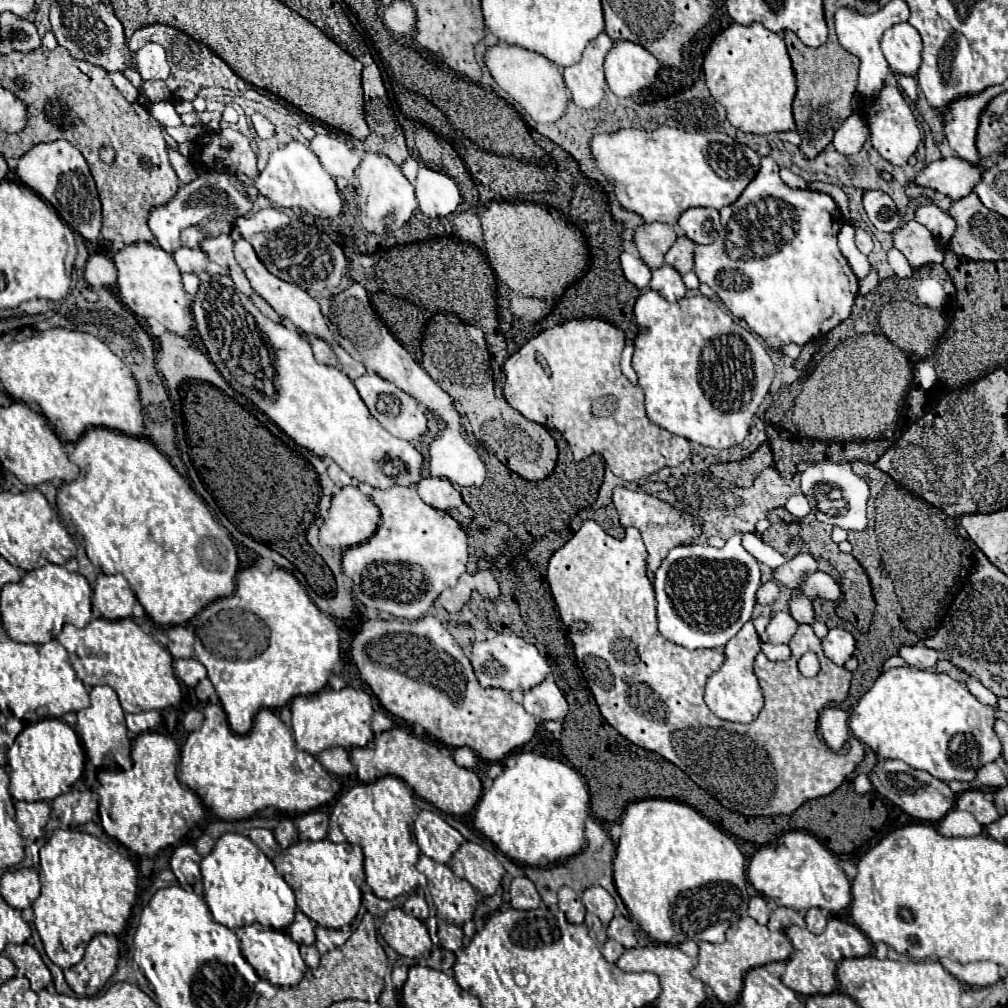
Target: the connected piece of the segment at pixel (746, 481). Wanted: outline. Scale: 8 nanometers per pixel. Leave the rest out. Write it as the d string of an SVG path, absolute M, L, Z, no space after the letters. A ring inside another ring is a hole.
M760 446L752 456L740 460L740 462L728 462L728 464L712 464L710 472L716 478L728 480L734 486L750 486L754 478L766 468L772 466L772 452L770 446Z

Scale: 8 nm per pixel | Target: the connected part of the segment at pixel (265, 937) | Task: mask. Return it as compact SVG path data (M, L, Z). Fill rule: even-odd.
M250 924L250 926L242 926L236 930L238 938L240 938L240 948L242 948L242 956L252 964L252 968L256 970L256 974L276 986L296 986L306 970L304 960L300 958L298 952L298 944L288 936L288 932L280 932L280 930L262 930L260 924Z

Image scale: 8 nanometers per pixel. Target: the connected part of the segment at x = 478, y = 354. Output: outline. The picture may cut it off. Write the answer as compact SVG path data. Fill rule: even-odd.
M434 314L422 336L422 354L424 370L464 408L474 436L490 454L526 480L542 480L554 470L558 452L548 428L524 418L504 398L496 398L492 388L490 354L480 328L462 322L456 314Z

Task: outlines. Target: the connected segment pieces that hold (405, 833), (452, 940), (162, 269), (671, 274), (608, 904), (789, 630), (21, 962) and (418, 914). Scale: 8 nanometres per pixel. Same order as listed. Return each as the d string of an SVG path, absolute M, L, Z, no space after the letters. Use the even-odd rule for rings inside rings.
M382 776L376 782L356 784L346 794L342 794L330 814L330 828L328 814L320 810L302 814L296 820L296 826L300 841L324 840L328 834L328 840L336 844L350 842L362 846L366 884L376 896L392 900L396 896L418 890L422 882L422 874L416 868L420 848L412 834L414 816L414 792L408 788L408 784L404 784L404 780L396 776Z
M430 916L425 924L433 944L435 944L435 932L437 932L442 948L452 950L452 952L462 948L462 936L464 936L462 928L458 928L454 924L446 924L436 916Z
M134 242L112 256L118 270L118 290L122 302L142 318L158 320L166 330L186 336L192 332L190 300L180 284L180 272L174 258L154 242Z
M666 264L652 270L652 278L650 278L648 286L650 286L650 290L658 292L668 302L676 302L686 294L686 286L684 286L680 274L672 266L666 266Z
M590 886L588 890L584 890L582 902L584 902L586 910L594 912L604 926L608 924L608 920L612 920L614 910L616 910L616 902L602 886Z
M778 612L770 618L770 624L766 626L762 640L772 642L772 644L788 644L790 638L796 634L796 628L798 628L798 624L790 614Z
M8 944L4 954L10 958L12 954L12 962L16 964L16 968L30 980L32 988L38 992L42 988L46 988L52 982L52 974L48 970L48 966L44 964L44 960L40 958L38 950L30 944Z
M416 892L404 902L402 908L404 908L404 912L406 912L408 916L414 916L414 918L418 918L418 920L424 922L424 920L430 916L430 908L428 904L429 903L424 895Z

